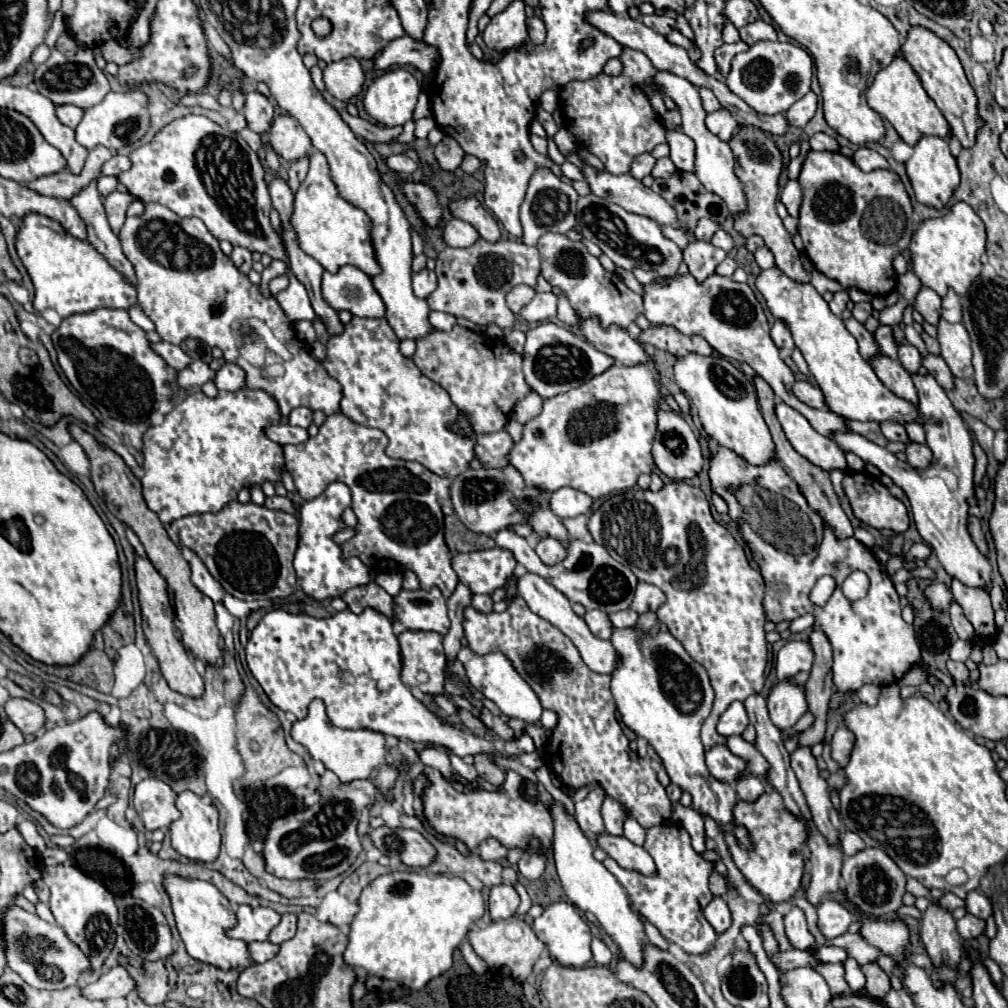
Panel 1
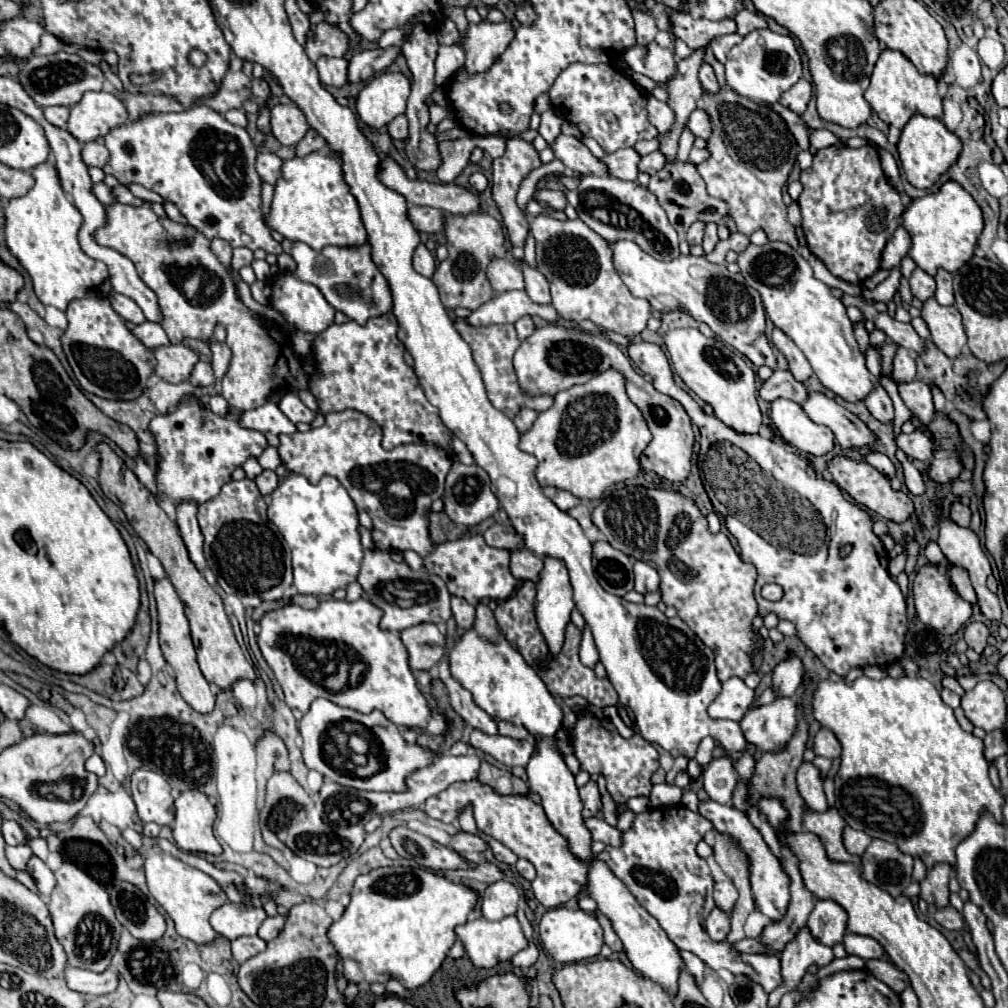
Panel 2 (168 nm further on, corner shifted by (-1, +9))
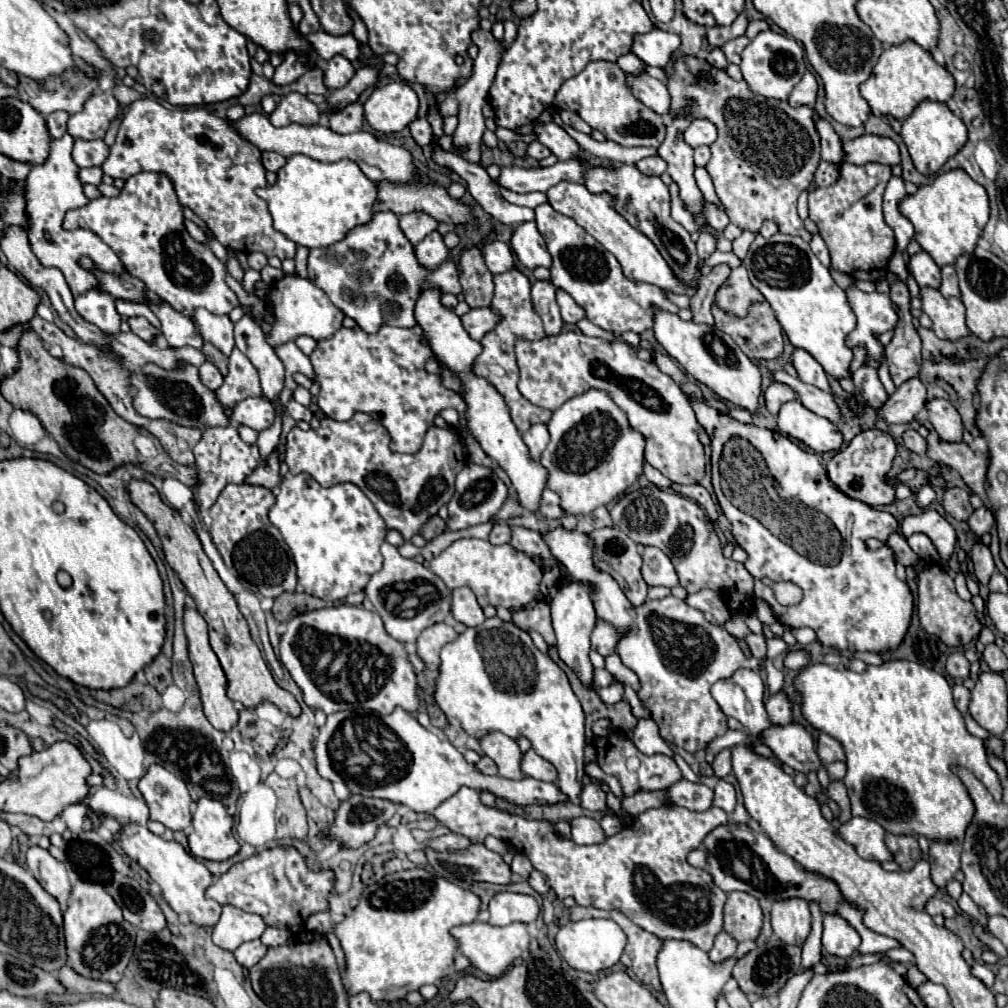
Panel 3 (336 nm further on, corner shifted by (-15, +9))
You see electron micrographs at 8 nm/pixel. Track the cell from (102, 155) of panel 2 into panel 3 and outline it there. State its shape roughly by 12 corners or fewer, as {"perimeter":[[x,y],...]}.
{"perimeter":[[75,140],[79,168],[101,166],[109,156],[103,140]]}

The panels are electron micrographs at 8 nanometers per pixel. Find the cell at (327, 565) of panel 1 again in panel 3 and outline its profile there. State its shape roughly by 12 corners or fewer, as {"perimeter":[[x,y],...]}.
{"perimeter":[[287,474],[269,510],[307,594],[379,572],[387,526],[351,482]]}

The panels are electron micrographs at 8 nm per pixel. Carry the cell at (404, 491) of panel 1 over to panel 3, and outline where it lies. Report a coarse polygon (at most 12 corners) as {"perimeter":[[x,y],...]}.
{"perimeter":[[363,412],[291,428],[291,474],[353,482],[405,540],[451,500],[467,464],[431,426],[389,450]]}

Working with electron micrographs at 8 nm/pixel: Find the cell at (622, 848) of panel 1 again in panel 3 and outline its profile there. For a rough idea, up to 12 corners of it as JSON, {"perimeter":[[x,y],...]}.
{"perimeter":[[573,818],[571,834],[577,844],[601,844],[607,834],[599,820]]}

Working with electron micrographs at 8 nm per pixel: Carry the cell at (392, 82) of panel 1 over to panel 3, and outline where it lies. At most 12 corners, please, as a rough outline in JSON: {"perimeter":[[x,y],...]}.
{"perimeter":[[407,82],[375,88],[363,108],[371,128],[391,134],[415,120]]}

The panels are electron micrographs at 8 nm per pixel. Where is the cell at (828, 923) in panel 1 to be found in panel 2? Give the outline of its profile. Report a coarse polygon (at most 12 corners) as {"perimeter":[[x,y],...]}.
{"perimeter":[[817,900],[809,914],[811,936],[841,944],[847,914],[837,902]]}

